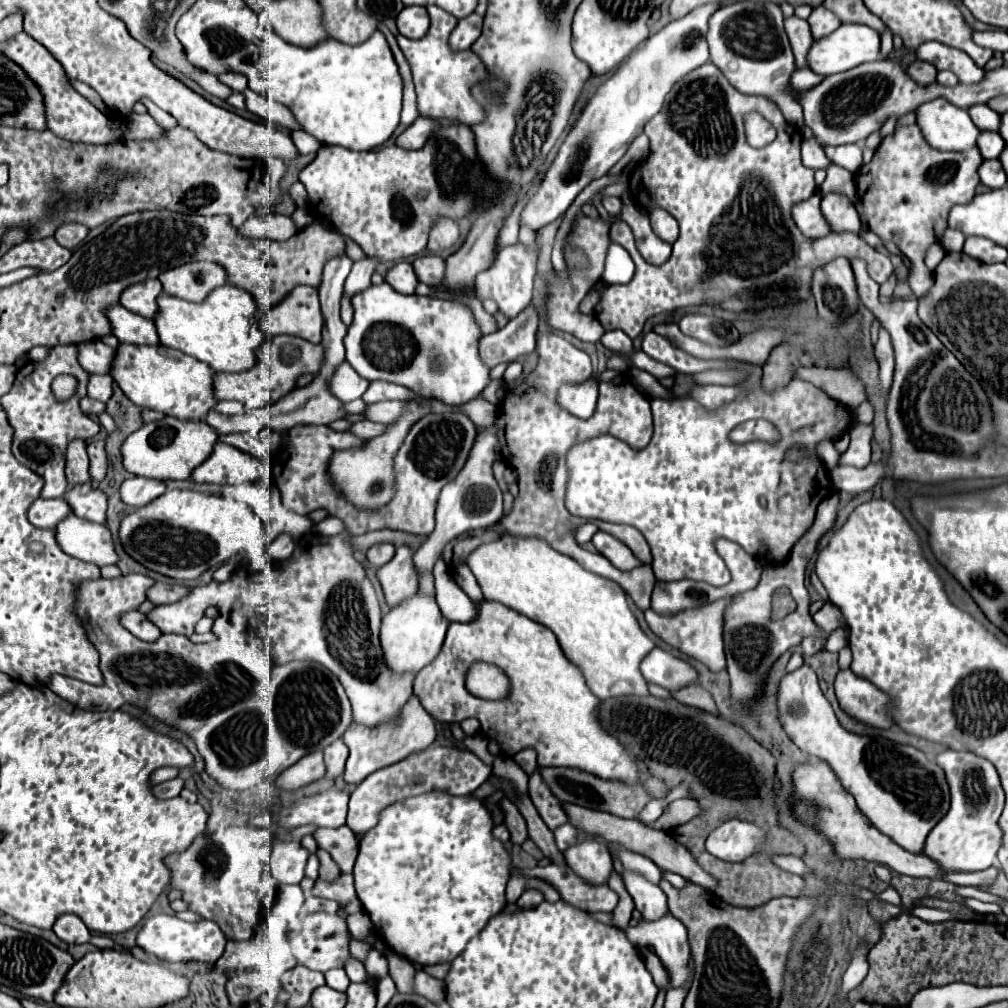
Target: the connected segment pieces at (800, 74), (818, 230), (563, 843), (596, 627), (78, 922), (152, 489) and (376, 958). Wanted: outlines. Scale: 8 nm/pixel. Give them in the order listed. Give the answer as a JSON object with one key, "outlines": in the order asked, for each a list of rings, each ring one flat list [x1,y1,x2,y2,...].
{"outlines":[[[798,69,792,73,792,87,796,89,796,93,804,93,812,87,816,87,824,77,814,73,812,69]],[[818,195,796,203,792,207,792,219,798,225,800,233,808,239,820,239,830,233,828,223,824,223,824,217,820,215,820,197]],[[566,823,566,825,558,827,558,829,554,829,554,839,556,839,558,849,564,852,572,843,576,843,576,829]],[[502,535,494,543,480,545,468,557,468,567,476,575,486,601,496,601,506,605,526,615,528,619,546,625,558,637,564,655,582,669,590,691,598,699,606,701,624,695,640,695,640,697,650,695,648,683,640,673,640,663,654,649,654,641,640,629,636,617,628,607,626,593,624,589,618,587,618,583,586,571,572,557,558,553,540,539,520,539,512,535]],[[62,915,60,919,56,919,54,923,54,933,66,941,66,943,86,943,90,941,90,933,88,933,88,927,84,927,82,919,76,917,76,915]],[[148,477,126,479,122,483,122,489,120,489,122,501,126,505,132,505,132,507,144,507,164,493,166,493,166,485,162,481,148,479]],[[370,949,364,962,367,973,372,973,372,977,383,977,388,974,387,959,376,949]]]}

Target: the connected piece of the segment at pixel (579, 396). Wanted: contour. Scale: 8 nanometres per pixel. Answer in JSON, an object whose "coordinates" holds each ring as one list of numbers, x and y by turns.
{"coordinates":[[588,379,580,385,562,385,558,389,558,405,568,409,572,415,580,419,588,419,594,413,596,399,598,399,598,381]]}

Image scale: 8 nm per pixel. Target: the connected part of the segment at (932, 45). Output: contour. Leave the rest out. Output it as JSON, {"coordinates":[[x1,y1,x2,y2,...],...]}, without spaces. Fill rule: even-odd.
{"coordinates":[[930,41,930,43,922,43,916,49,916,55,920,61,932,63,938,71,952,71,960,83,964,85,974,85,980,83,984,79,984,69,976,67,976,63,960,49]]}

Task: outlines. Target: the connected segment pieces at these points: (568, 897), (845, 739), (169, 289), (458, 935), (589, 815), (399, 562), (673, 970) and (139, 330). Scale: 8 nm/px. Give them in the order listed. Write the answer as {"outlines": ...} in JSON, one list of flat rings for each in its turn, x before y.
{"outlines":[[[548,865,548,867,536,867,536,869,524,869,526,875,536,875,540,879,548,879,548,883,556,885,562,899,572,903,574,907,580,907,584,911,614,911,619,902,618,894,610,889,607,883,604,885,590,885,580,875,576,875,574,869,564,865]],[[806,663,802,667,798,667,796,671,788,673,780,681,778,711,780,711,780,721,782,721,784,729,788,731,790,739,800,747,800,751,808,753,810,757,818,757,818,759,826,761,834,769,834,773,840,779,840,783,844,787,848,787,848,791,854,795,854,799,858,803,858,809,882,833,892,837,900,847,908,849,910,853,922,853,924,851,924,843,926,843,928,833,940,821,940,815,948,813,948,807,950,807,948,783,946,783,944,771,936,763,928,761,928,757,922,751,918,751,916,747,898,745,898,743,892,743,892,741,888,741,884,737,856,735,856,733,844,729,840,725,838,717,836,717,832,705,824,697,822,689,818,685,818,677,816,677,814,669,810,665,806,665]],[[186,263,158,277,164,293,202,303,214,289,226,285,226,271,216,263]],[[428,791,380,811,378,825,366,831,360,841,354,879,356,895,370,915,374,931,398,955,420,965,450,963,484,929,488,919,506,907,504,891,512,875,512,857,504,843,492,835,492,829,492,815,474,795,456,797,446,791]],[[566,803,564,809,566,809,568,817,570,817,570,823,574,823,576,827,580,827,580,829,592,833,592,835,600,835,600,837,604,837,608,843,620,843,624,849,642,853,642,855,650,857,662,871,678,873,678,875,682,875,686,881,696,883,696,885,700,885,702,889,706,889,706,891,710,891,710,893,716,889,716,879,714,879,710,873,706,873,706,871,698,865,698,861,694,859,694,855,692,855,684,845,680,845,672,835,668,835,666,831,658,831,658,829,646,827,646,825,640,823,638,819,622,819,622,817,612,815,612,813,586,809,586,807,572,805,572,803]],[[400,545,392,561,378,569,378,579,384,589,386,603,390,607,402,603,404,599,412,597,418,591,418,569,414,567,414,549,408,545]],[[666,913,656,921,642,919,636,927,628,927,626,935,638,948,646,945,654,949,654,953,670,973,672,987,680,987,688,981,690,945,686,927,672,913]],[[122,305,110,307,108,317,112,323,112,333,126,345,158,345,160,339,156,335,156,325,150,319,144,319]]]}

